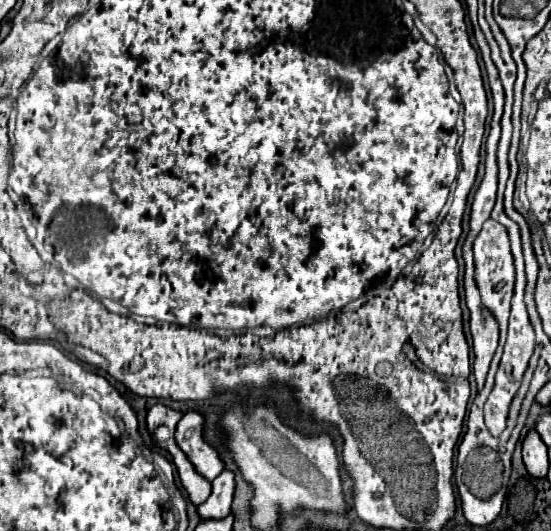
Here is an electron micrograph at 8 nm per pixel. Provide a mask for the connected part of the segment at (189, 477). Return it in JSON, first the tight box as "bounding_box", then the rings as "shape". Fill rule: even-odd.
{"bounding_box":[161,436,211,506],"shape":[[[173,436],[169,440],[165,440],[161,444],[161,448],[165,448],[173,456],[173,464],[177,466],[179,478],[181,478],[185,490],[189,492],[189,500],[197,506],[203,504],[203,500],[207,500],[207,496],[211,496],[211,482],[207,478],[199,476],[199,472],[195,472],[195,466],[191,464],[191,460],[187,460],[187,456],[183,456],[183,450],[175,444]]]}

